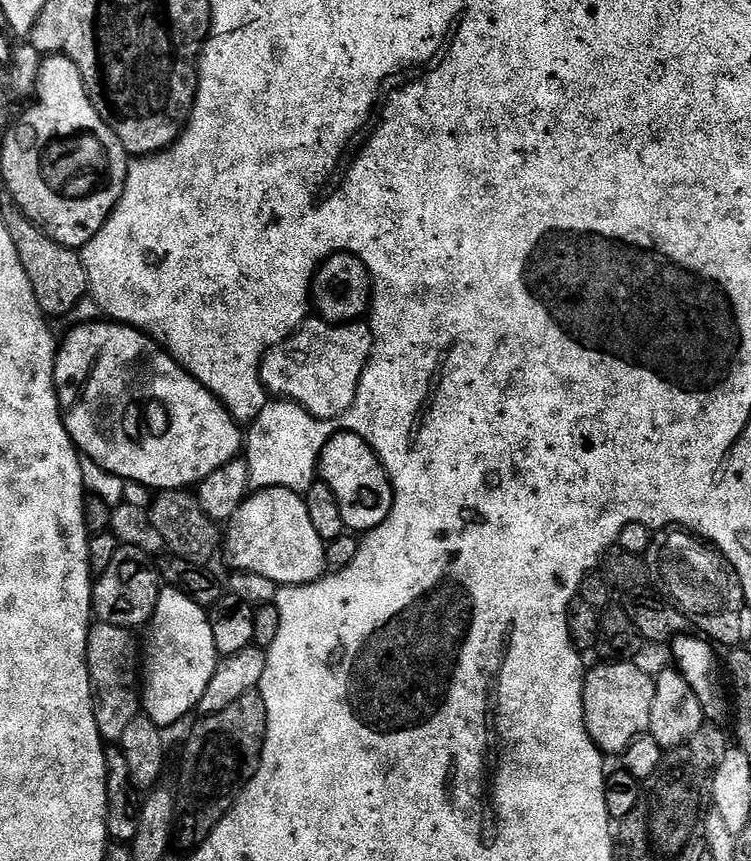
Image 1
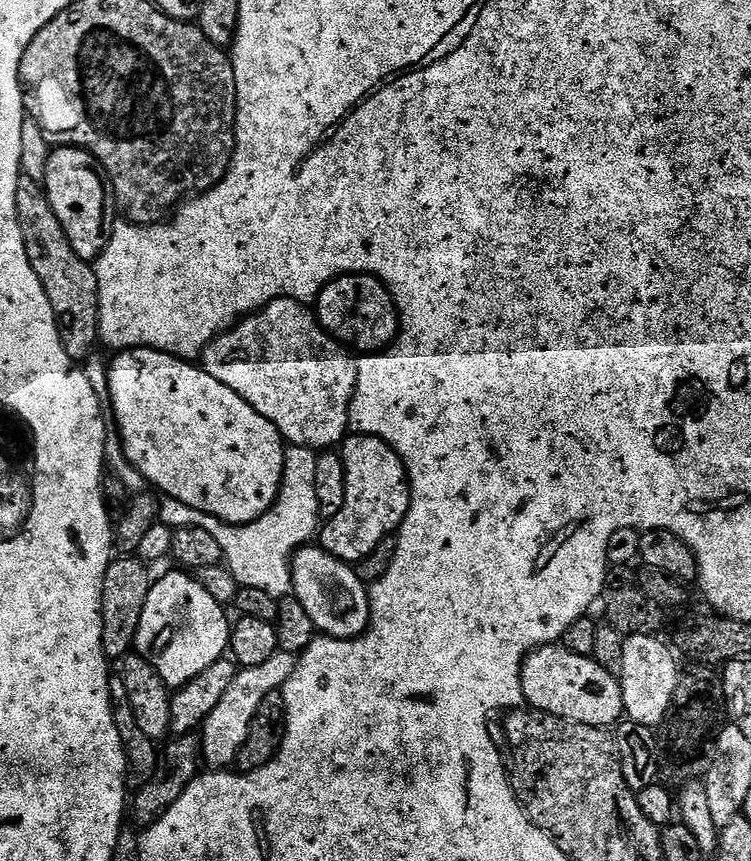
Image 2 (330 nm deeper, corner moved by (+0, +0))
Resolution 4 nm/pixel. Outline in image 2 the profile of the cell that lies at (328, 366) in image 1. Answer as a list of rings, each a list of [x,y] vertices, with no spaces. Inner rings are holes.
[[[285,298],[283,300],[271,300],[265,308],[261,308],[259,312],[254,312],[250,316],[244,317],[243,320],[232,325],[228,331],[211,340],[204,347],[202,353],[202,367],[205,372],[210,374],[210,378],[218,378],[218,382],[222,382],[222,386],[230,386],[230,390],[234,390],[234,394],[238,394],[246,402],[250,402],[250,406],[254,406],[254,410],[258,410],[258,414],[262,414],[262,418],[266,418],[270,422],[274,422],[274,426],[281,434],[284,435],[285,441],[289,445],[298,447],[313,448],[315,450],[332,450],[337,446],[343,445],[346,437],[349,435],[348,415],[350,414],[350,402],[354,398],[354,390],[358,382],[358,370],[356,369],[357,357],[340,341],[335,340],[324,327],[321,326],[319,320],[316,319],[315,311],[311,307],[308,308],[296,298]]]

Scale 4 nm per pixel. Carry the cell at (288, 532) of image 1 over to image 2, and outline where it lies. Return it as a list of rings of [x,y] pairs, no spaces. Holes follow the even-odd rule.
[[[308,544],[301,547],[292,557],[292,589],[293,595],[305,606],[306,614],[313,619],[317,631],[325,636],[335,640],[350,640],[363,635],[365,629],[371,625],[371,604],[367,585],[358,578],[351,565],[331,555],[319,545]]]

